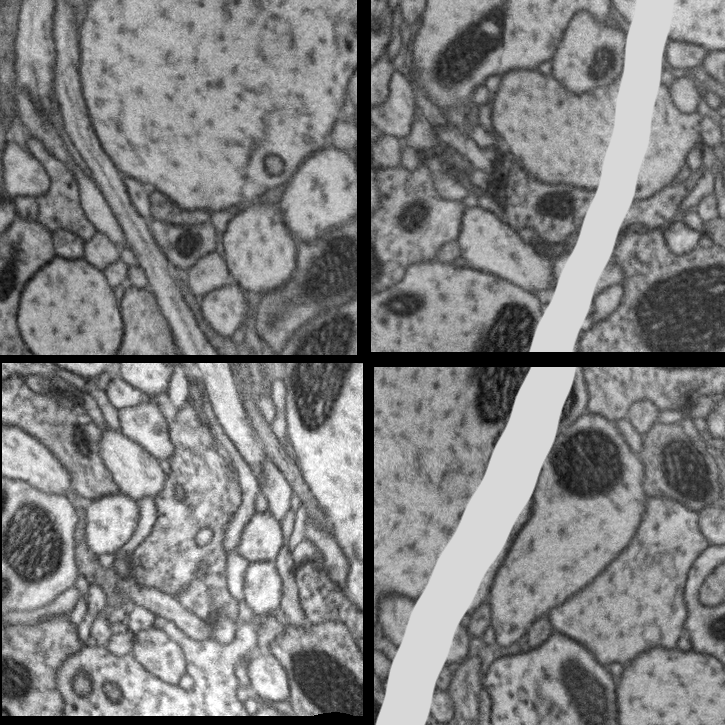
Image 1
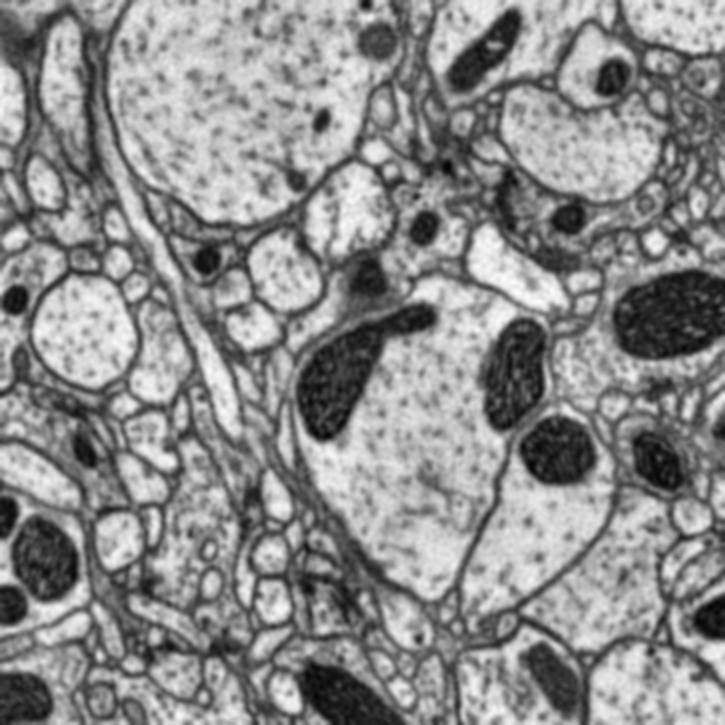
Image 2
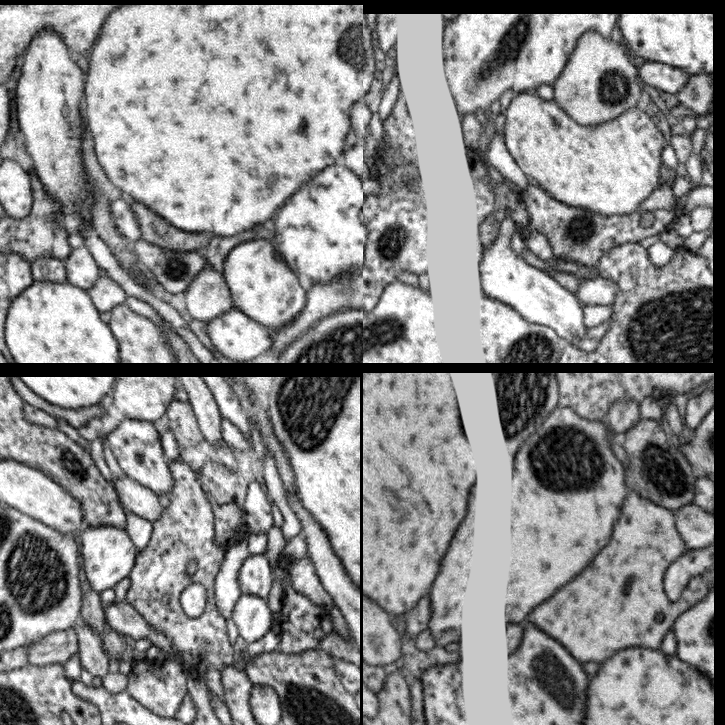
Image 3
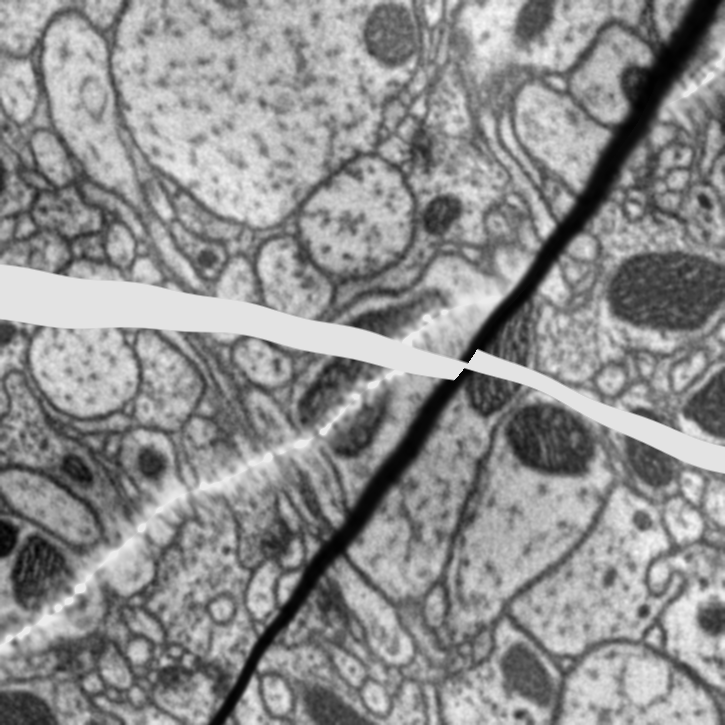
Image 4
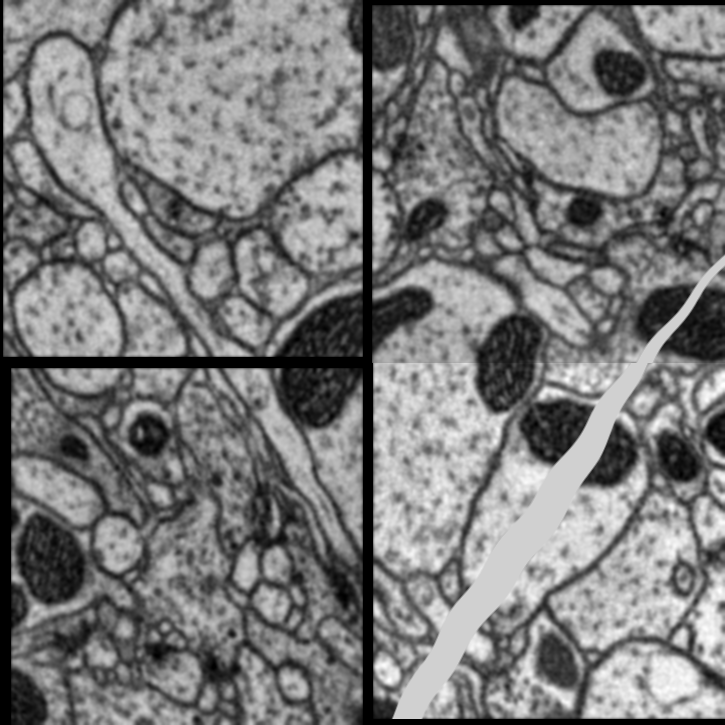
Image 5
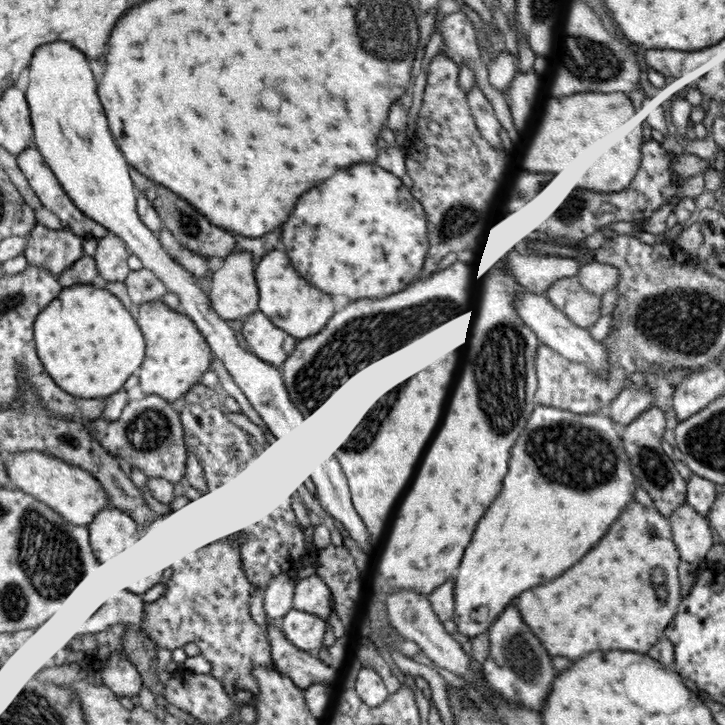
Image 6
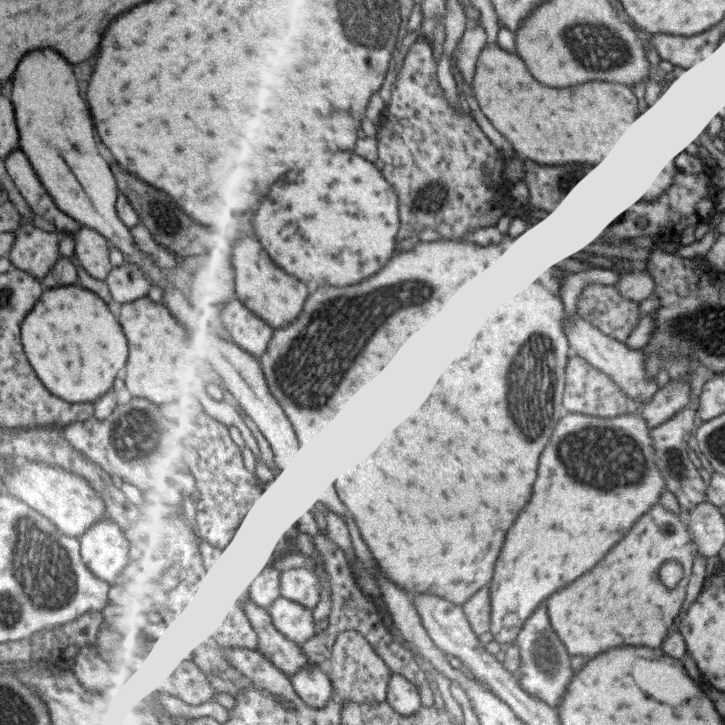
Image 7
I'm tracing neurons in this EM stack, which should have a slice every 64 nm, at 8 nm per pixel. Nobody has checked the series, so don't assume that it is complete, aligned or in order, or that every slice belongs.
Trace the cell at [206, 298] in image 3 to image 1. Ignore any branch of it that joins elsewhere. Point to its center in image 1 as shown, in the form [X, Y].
[211, 271]

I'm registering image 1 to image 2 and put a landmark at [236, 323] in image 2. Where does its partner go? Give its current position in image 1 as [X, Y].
[214, 309]

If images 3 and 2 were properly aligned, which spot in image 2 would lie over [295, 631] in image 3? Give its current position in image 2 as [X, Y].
[318, 615]

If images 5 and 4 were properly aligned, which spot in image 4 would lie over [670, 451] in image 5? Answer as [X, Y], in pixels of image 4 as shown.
[640, 450]

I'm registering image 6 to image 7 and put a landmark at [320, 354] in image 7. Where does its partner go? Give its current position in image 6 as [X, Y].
[343, 370]

